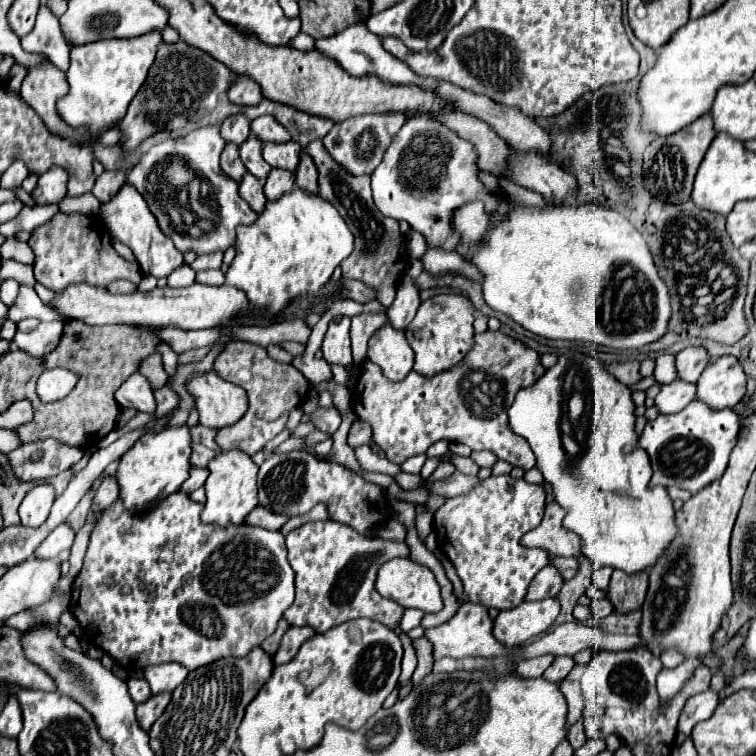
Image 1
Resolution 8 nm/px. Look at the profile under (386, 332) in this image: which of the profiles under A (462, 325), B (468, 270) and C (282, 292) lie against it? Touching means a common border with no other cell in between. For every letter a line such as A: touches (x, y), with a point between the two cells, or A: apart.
A: touches (410, 348)
B: apart
C: apart

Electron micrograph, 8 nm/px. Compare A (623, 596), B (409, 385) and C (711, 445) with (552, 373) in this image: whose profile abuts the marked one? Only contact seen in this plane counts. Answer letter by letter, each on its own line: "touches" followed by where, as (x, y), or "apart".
A: touches (629, 572)
B: touches (512, 429)
C: touches (650, 464)

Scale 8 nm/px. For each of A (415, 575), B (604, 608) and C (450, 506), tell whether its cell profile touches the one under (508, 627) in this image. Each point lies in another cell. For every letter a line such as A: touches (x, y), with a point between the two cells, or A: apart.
A: apart
B: apart
C: touches (514, 607)

